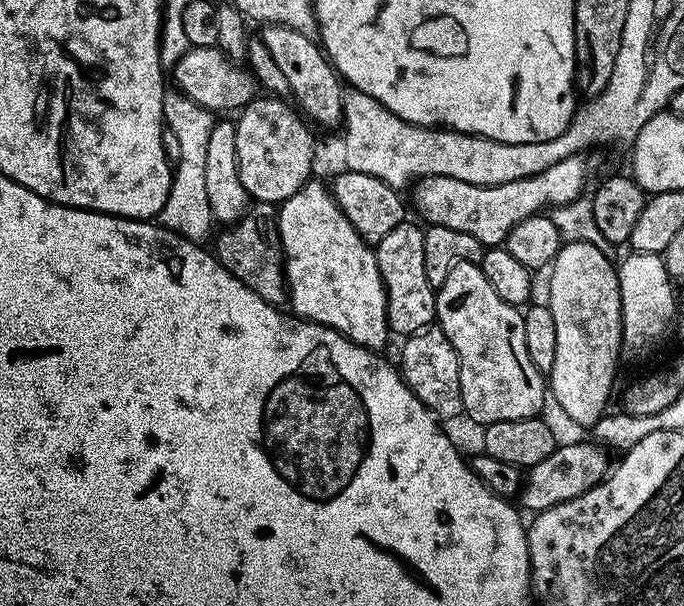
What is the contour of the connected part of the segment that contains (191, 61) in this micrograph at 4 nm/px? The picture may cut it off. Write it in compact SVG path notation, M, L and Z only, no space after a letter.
M189 47L171 72L177 86L180 87L177 88L179 95L192 100L199 108L207 108L213 114L232 114L228 112L243 110L258 95L256 78L251 71L217 47Z

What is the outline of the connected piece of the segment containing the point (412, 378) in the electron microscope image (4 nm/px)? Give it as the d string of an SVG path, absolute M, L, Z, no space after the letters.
M429 326L421 332L413 332L401 344L404 345L400 348L398 371L408 389L441 421L447 422L451 416L459 417L464 410L460 363L454 346L450 346L450 338L446 338L439 326Z

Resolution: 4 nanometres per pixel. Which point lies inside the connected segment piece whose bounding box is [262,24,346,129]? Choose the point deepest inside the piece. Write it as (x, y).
(313, 80)

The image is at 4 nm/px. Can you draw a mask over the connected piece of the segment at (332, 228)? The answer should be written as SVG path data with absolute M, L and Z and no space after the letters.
M313 178L303 184L296 194L278 208L276 228L280 231L280 249L284 252L287 303L292 303L291 311L300 319L341 332L347 340L363 348L380 350L390 337L390 329L386 314L386 290L378 270L376 253L373 245L367 244L358 230L354 230L346 214L342 214L329 185L319 184L318 180Z

